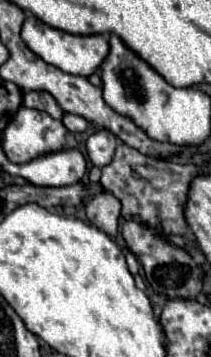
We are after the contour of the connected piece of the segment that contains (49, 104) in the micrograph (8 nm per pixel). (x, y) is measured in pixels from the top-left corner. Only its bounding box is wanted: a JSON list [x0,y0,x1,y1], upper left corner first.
[23,91,65,119]

